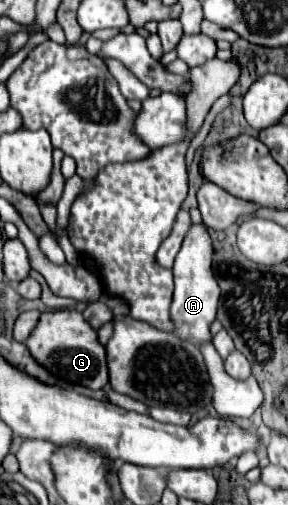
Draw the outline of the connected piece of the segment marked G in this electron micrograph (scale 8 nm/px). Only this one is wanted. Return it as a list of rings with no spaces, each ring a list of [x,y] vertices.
[[[75,308],[43,312],[37,326],[25,340],[25,346],[33,360],[37,360],[37,364],[41,364],[47,372],[57,378],[63,378],[69,384],[79,384],[91,390],[101,390],[109,384],[105,348],[97,342],[97,332]]]

